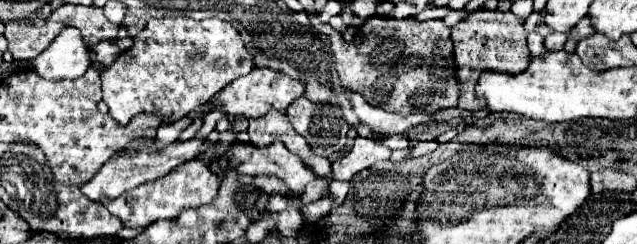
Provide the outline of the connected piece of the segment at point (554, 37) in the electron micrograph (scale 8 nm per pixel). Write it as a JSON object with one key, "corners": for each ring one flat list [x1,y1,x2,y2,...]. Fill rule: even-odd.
{"corners":[[552,33,552,35,548,35,548,37,544,39,544,45,546,45,548,51,556,51,556,49,562,49,562,47,564,47,566,39,568,39,566,33]]}

